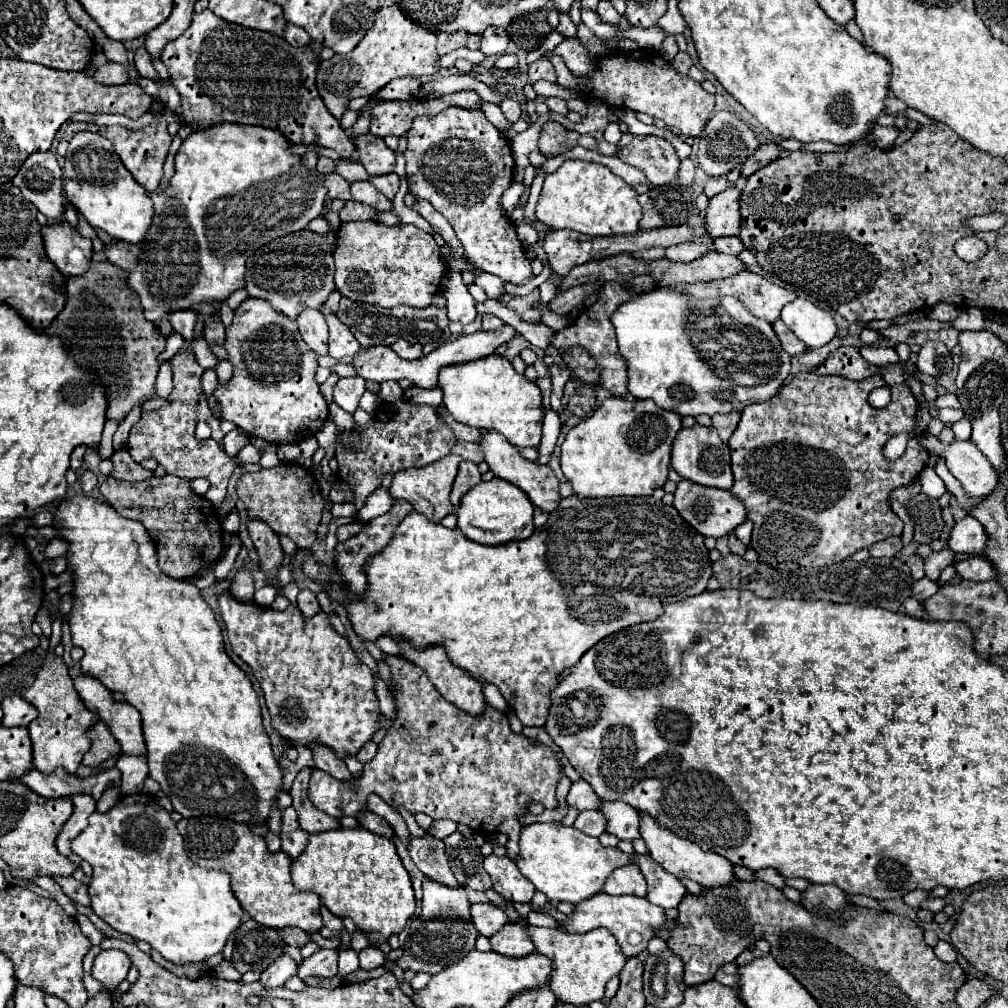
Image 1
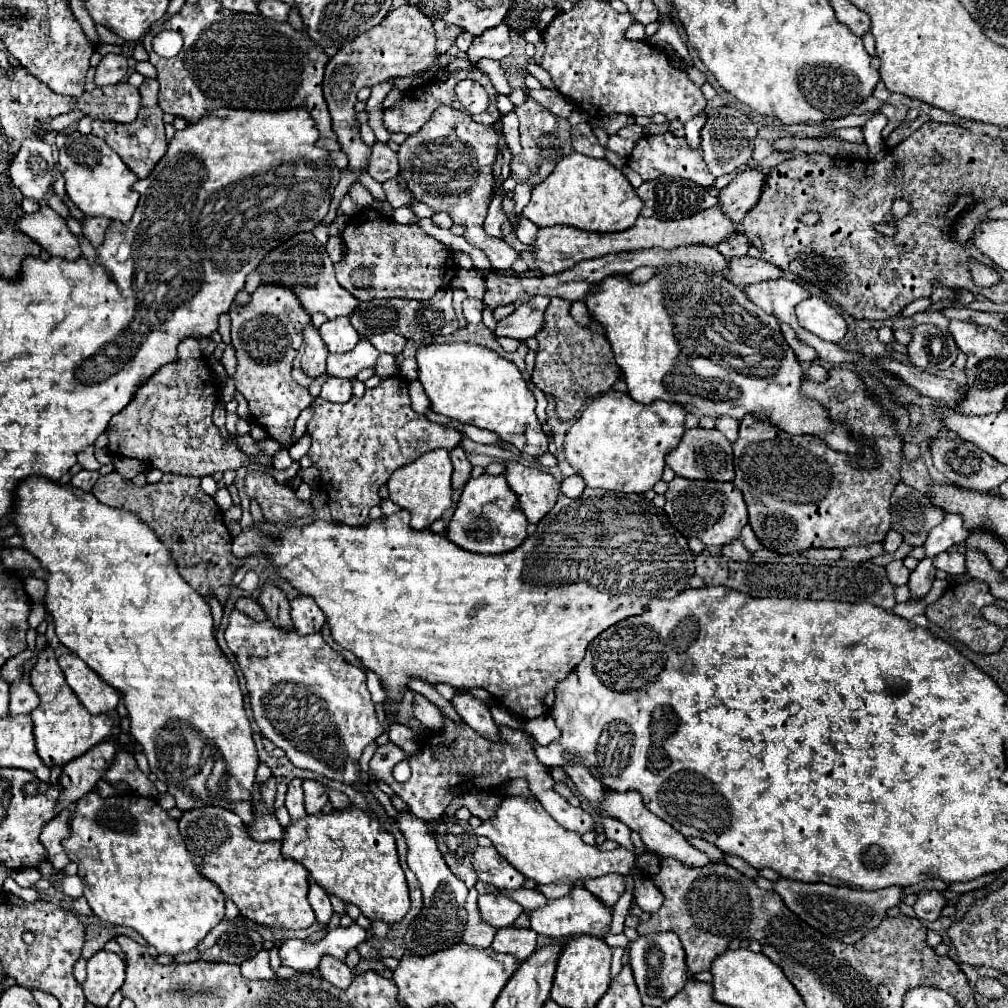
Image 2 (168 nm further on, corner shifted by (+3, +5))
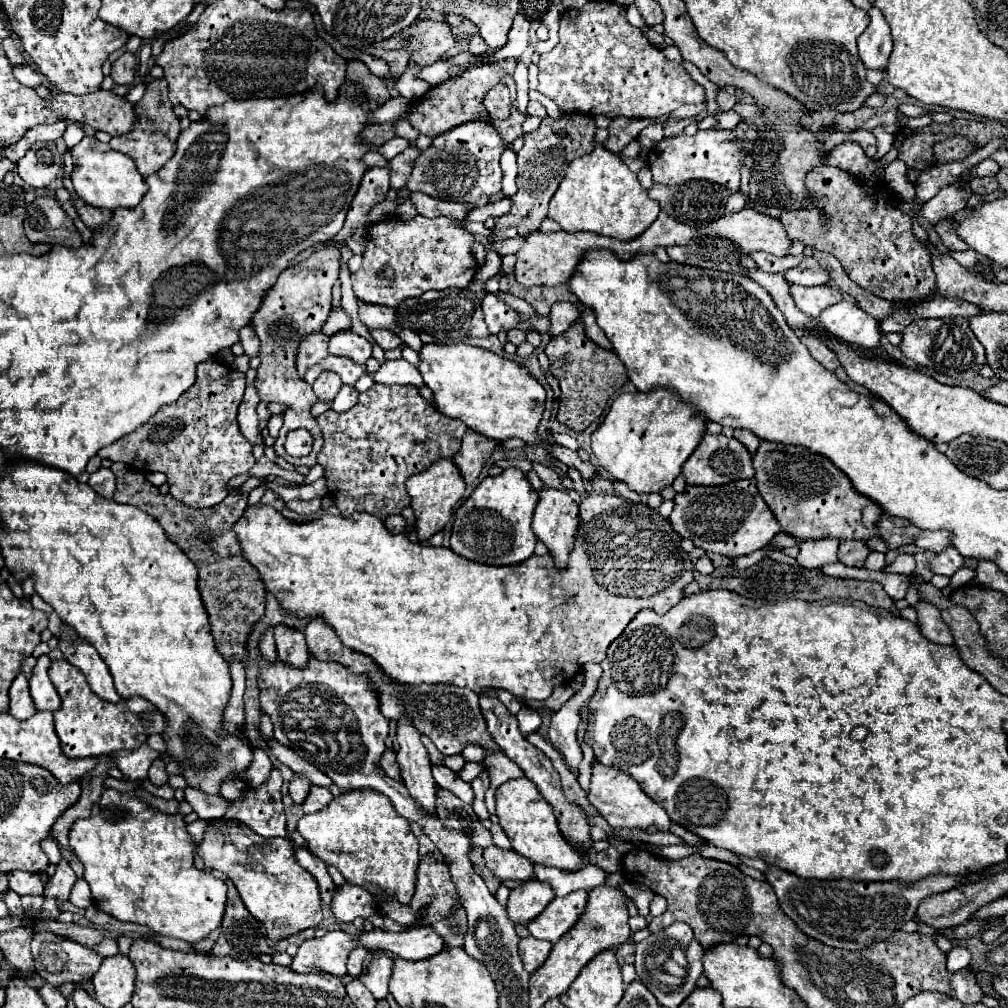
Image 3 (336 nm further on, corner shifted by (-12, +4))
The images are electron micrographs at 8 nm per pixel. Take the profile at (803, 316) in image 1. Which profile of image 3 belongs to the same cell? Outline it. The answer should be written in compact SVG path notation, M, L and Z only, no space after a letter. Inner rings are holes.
M838 302L820 314L820 324L836 338L862 348L880 348L880 324L854 302Z

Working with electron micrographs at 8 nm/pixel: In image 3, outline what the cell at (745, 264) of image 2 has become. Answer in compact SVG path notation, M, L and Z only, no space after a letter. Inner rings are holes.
M806 248L804 254L806 254L806 260L804 260L800 266L784 272L784 276L788 278L788 282L790 282L790 284L800 284L800 286L828 284L828 282L830 282L830 274L828 274L828 270L824 270L824 268L814 260L812 250Z

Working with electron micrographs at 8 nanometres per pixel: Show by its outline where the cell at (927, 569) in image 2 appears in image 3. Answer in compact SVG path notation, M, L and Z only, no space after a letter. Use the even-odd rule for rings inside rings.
M918 602L916 612L918 612L918 628L928 640L932 640L934 644L940 644L940 646L952 646L954 644L946 622L940 618L940 610L936 612L932 604Z

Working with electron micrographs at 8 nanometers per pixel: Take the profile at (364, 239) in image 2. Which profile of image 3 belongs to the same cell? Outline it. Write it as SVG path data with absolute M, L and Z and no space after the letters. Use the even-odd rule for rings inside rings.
M416 216L408 222L396 220L384 220L376 222L368 228L368 244L364 250L364 262L358 272L352 274L352 288L358 300L366 304L380 304L380 306L392 306L396 308L406 298L420 296L428 290L444 290L444 288L466 288L470 280L474 278L478 264L472 256L472 244L474 236L458 226L452 224L452 220L444 216L436 218L424 218Z

